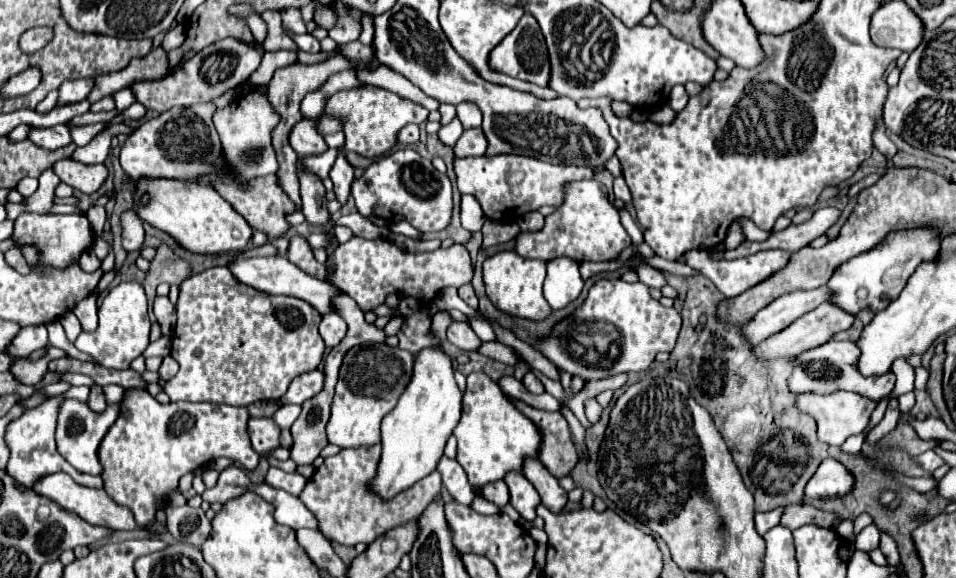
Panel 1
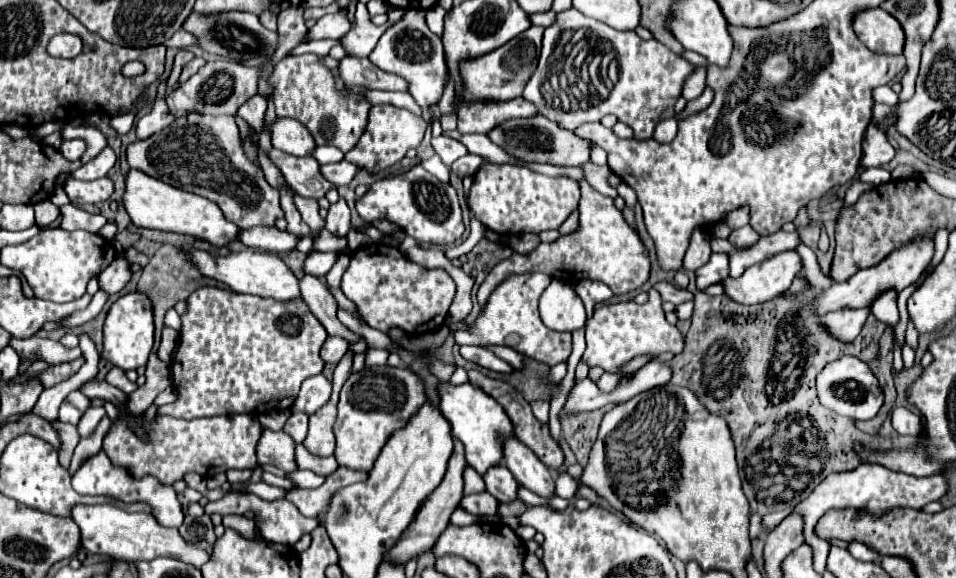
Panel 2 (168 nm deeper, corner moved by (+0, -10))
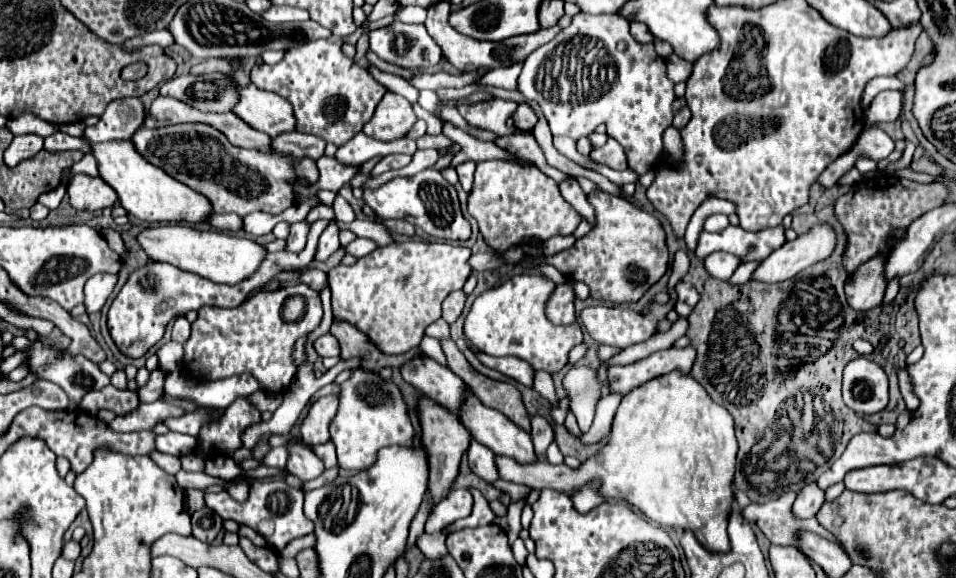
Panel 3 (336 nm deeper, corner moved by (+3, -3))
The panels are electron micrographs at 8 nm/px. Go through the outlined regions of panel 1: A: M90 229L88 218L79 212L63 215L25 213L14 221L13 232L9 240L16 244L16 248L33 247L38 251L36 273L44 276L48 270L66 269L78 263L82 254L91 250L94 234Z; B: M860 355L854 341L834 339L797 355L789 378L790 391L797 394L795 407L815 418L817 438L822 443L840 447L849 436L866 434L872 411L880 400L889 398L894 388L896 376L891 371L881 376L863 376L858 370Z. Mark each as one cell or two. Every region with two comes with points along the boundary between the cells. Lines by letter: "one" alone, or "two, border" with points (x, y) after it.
A: one
B: two, border (797, 394), (799, 392), (828, 394), (838, 390), (847, 390), (860, 393), (876, 403)

